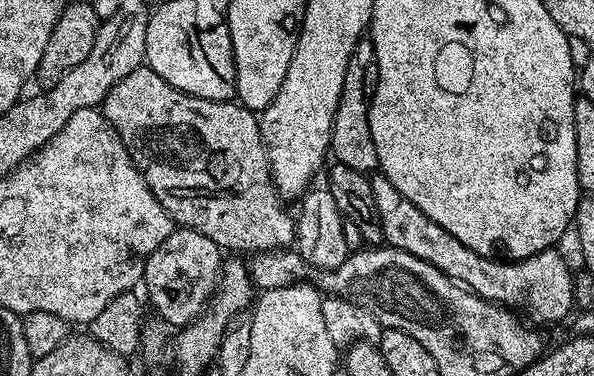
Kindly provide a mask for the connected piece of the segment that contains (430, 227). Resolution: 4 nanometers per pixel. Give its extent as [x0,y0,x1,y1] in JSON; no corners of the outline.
[370,172,573,322]

